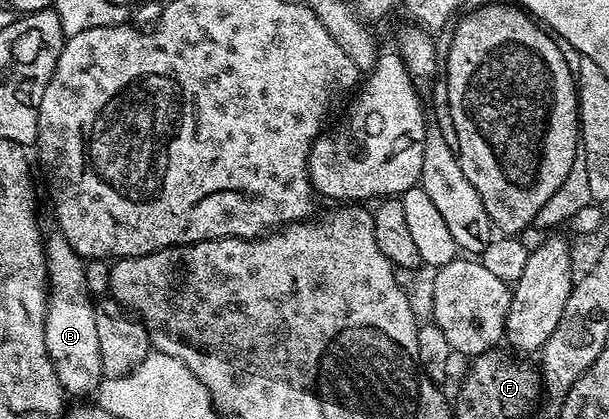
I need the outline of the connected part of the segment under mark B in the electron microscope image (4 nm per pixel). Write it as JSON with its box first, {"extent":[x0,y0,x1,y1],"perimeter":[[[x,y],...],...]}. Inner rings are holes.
{"extent":[44,233,103,396],"perimeter":[[[59,233],[44,240],[45,264],[49,274],[49,304],[47,305],[47,317],[45,318],[45,340],[47,341],[47,353],[51,357],[51,365],[55,377],[59,377],[61,387],[66,396],[85,395],[96,392],[103,378],[99,365],[99,337],[95,330],[95,299],[87,289],[87,277],[85,276],[85,264],[80,255],[76,255],[67,245],[67,241]]]}

